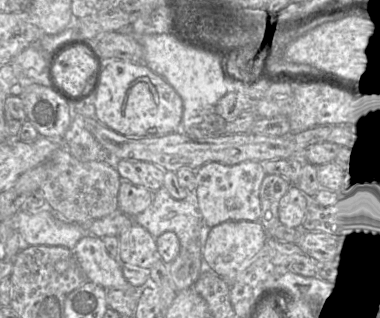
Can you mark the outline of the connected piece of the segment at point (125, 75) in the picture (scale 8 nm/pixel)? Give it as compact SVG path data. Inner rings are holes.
M106 59L94 105L96 119L124 135L163 136L181 129L182 98L163 77L144 63Z

